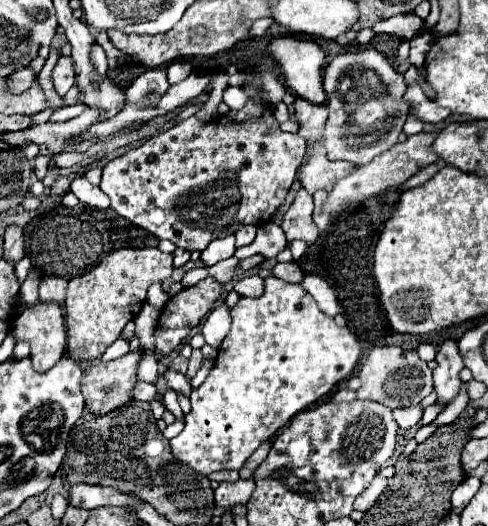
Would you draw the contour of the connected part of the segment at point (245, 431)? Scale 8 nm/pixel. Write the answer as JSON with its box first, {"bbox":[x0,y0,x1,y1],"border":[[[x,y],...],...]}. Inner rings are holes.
{"bbox":[170,276,360,476],"border":[[[274,276],[266,278],[262,296],[242,296],[232,308],[232,328],[218,350],[214,368],[204,384],[192,390],[192,410],[184,416],[184,430],[170,440],[172,458],[202,476],[222,468],[240,470],[246,458],[286,426],[294,414],[332,392],[338,382],[350,378],[358,356],[360,346],[356,336],[346,326],[336,326],[334,318],[318,310],[316,300],[300,284],[290,284]]]}

